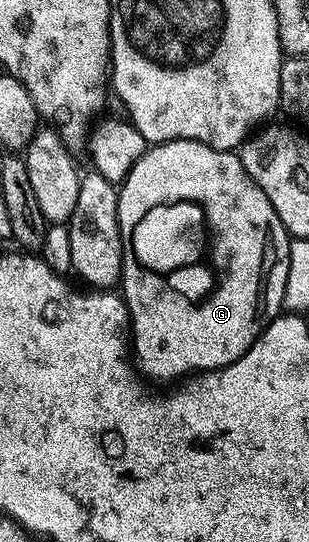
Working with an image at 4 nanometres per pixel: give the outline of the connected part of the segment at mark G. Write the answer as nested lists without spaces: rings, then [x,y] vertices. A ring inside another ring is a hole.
[[[173,139],[167,143],[151,146],[142,154],[140,161],[136,161],[136,165],[132,165],[128,177],[120,184],[118,193],[118,228],[120,229],[120,237],[122,239],[128,237],[128,229],[134,227],[134,225],[138,223],[138,219],[144,215],[144,211],[148,211],[150,207],[154,207],[154,205],[158,205],[158,203],[166,203],[166,201],[173,201],[175,205],[181,205],[186,209],[197,208],[204,216],[204,231],[206,227],[207,233],[210,234],[210,247],[208,243],[210,263],[206,260],[206,257],[200,257],[194,262],[194,303],[188,303],[186,299],[184,299],[184,303],[182,303],[172,291],[168,291],[164,285],[158,285],[158,281],[156,281],[154,277],[144,277],[144,269],[142,269],[142,261],[140,261],[140,259],[122,259],[120,294],[122,298],[126,300],[126,307],[130,310],[132,351],[135,351],[135,353],[138,354],[138,359],[136,358],[137,366],[141,368],[143,372],[146,370],[154,379],[175,378],[174,380],[177,380],[179,377],[186,377],[191,373],[217,371],[220,367],[232,365],[254,344],[255,338],[262,334],[262,328],[265,327],[271,319],[278,318],[280,312],[283,310],[282,302],[284,301],[284,289],[286,288],[286,282],[288,281],[288,261],[290,260],[292,236],[288,234],[285,225],[280,221],[276,209],[272,209],[272,201],[268,201],[264,189],[260,189],[260,185],[256,185],[256,181],[252,181],[252,177],[244,169],[241,158],[239,158],[234,151],[212,149],[208,145],[197,143],[191,139]]]

